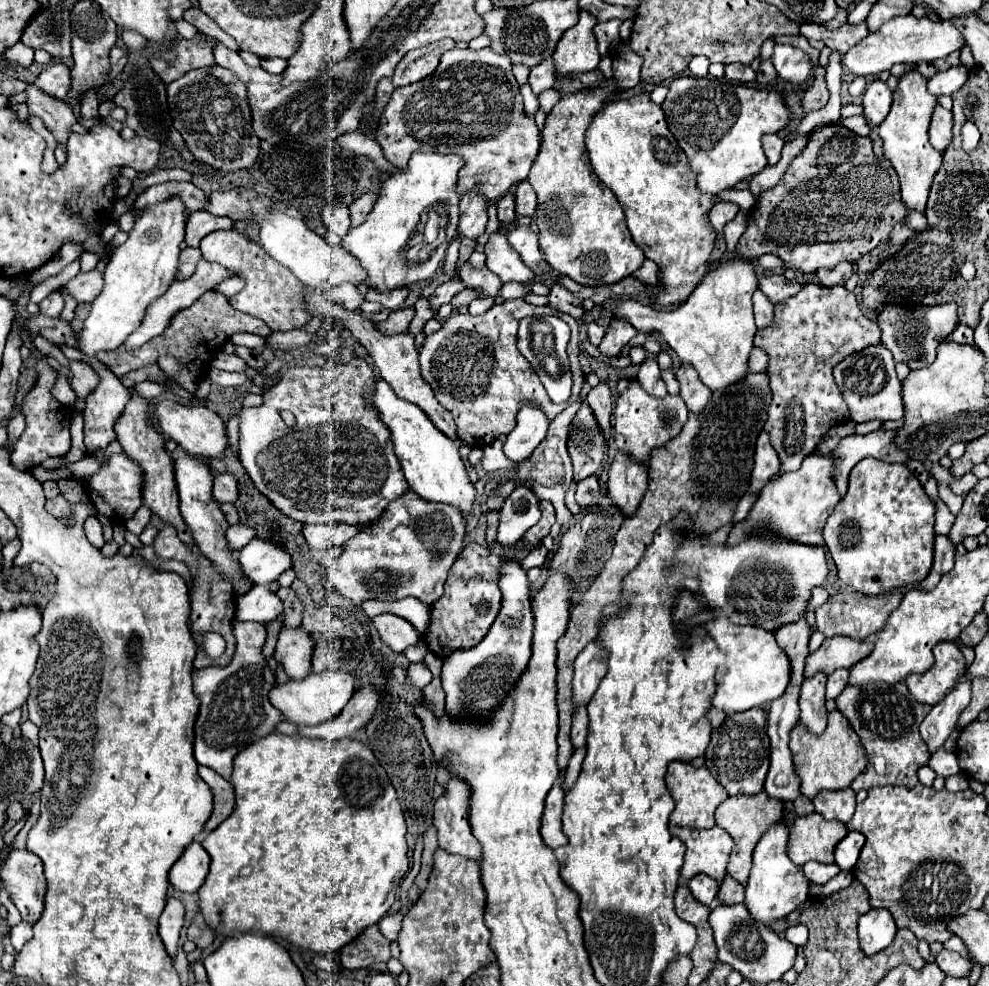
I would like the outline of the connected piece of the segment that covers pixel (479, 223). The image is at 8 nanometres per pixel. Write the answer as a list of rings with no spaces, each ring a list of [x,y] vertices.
[[[465,195],[459,203],[459,225],[457,231],[463,237],[477,239],[485,233],[487,225],[487,203],[479,199],[479,195]]]

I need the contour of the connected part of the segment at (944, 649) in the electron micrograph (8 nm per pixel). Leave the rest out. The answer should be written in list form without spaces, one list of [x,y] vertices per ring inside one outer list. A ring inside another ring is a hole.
[[[941,641],[933,647],[935,663],[929,671],[921,675],[909,675],[905,679],[909,693],[919,701],[927,705],[939,703],[943,693],[951,691],[955,687],[955,679],[967,669],[963,651],[953,641]]]

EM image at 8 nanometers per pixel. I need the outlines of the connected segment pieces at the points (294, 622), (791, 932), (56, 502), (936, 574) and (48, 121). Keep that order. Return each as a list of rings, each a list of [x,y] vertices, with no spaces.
[[[279,587],[277,597],[283,601],[283,613],[275,617],[281,623],[281,629],[295,629],[301,625],[303,617],[303,603],[291,587]]]
[[[793,925],[785,931],[785,939],[793,945],[805,945],[807,943],[807,925]]]
[[[57,495],[57,497],[51,499],[51,501],[47,501],[47,503],[45,503],[45,509],[47,509],[53,517],[57,517],[57,519],[73,519],[71,505],[69,505],[61,495]]]
[[[937,535],[933,567],[931,567],[931,573],[927,575],[927,579],[921,583],[921,589],[935,587],[935,583],[939,583],[941,575],[951,571],[953,559],[955,559],[955,549],[957,549],[957,543],[953,543],[947,535]]]
[[[27,83],[25,93],[27,93],[27,109],[29,109],[29,113],[41,117],[45,127],[65,147],[67,131],[71,131],[71,125],[77,121],[71,107],[65,101],[42,92],[33,83]]]

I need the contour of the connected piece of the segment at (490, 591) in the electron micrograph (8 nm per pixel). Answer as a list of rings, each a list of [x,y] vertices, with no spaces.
[[[467,543],[463,547],[449,571],[443,597],[431,605],[431,623],[427,633],[423,635],[427,647],[437,657],[445,659],[457,649],[475,647],[487,635],[501,607],[501,591],[497,583],[503,563],[505,561],[499,555],[491,553],[479,543]]]

